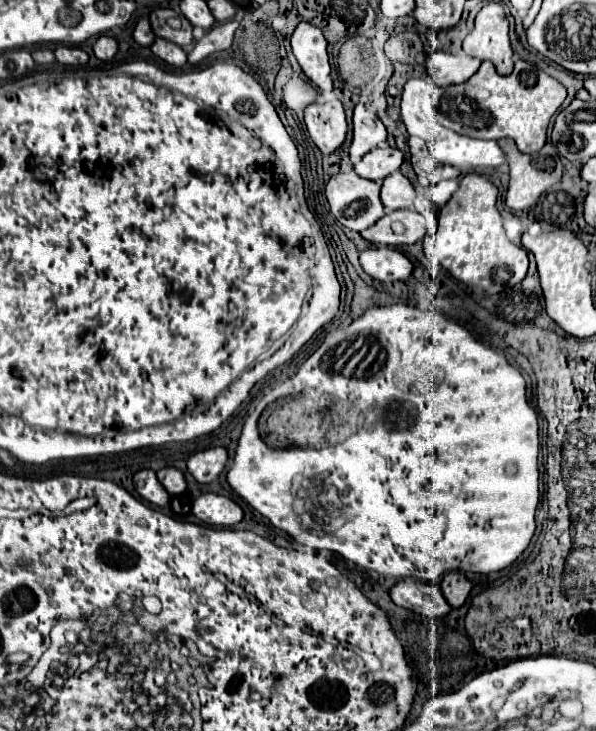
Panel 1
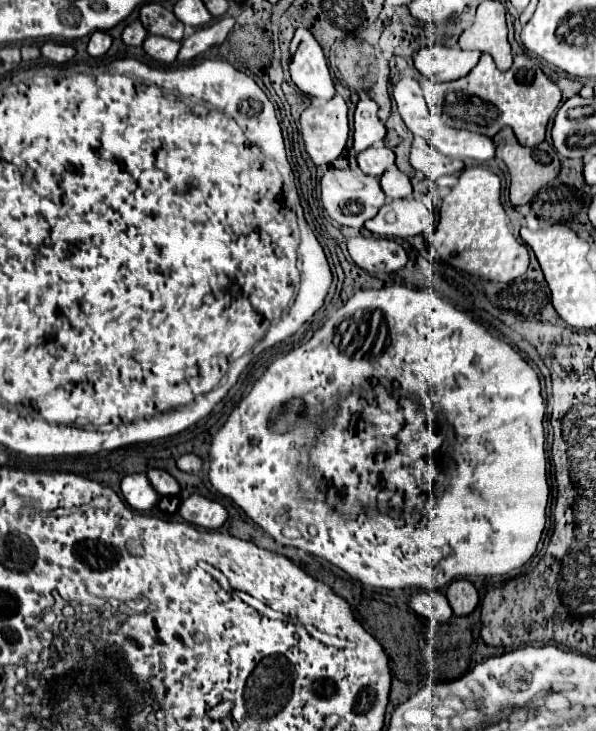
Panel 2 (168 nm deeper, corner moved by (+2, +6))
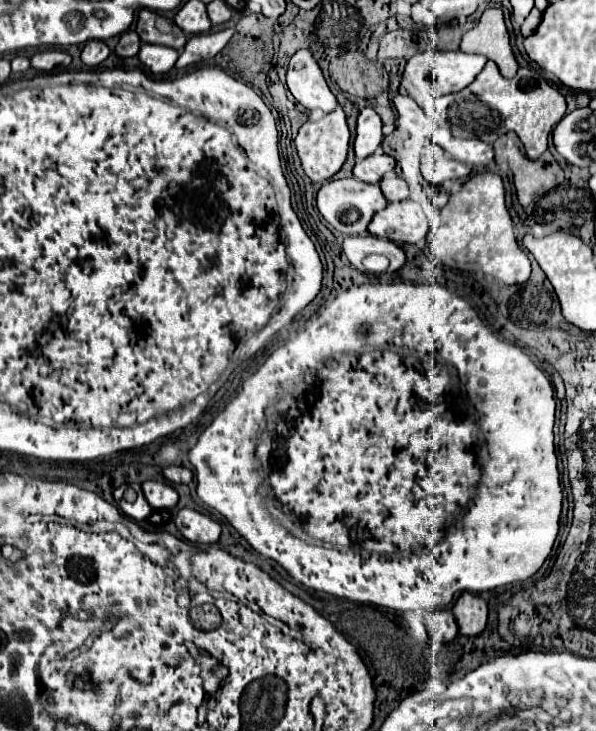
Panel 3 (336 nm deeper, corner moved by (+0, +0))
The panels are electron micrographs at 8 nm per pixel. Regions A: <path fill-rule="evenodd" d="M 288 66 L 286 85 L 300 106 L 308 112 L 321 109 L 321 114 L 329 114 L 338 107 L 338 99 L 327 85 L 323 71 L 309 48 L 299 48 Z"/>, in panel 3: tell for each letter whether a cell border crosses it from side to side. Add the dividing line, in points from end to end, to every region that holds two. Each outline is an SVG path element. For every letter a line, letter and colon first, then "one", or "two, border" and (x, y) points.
A: one

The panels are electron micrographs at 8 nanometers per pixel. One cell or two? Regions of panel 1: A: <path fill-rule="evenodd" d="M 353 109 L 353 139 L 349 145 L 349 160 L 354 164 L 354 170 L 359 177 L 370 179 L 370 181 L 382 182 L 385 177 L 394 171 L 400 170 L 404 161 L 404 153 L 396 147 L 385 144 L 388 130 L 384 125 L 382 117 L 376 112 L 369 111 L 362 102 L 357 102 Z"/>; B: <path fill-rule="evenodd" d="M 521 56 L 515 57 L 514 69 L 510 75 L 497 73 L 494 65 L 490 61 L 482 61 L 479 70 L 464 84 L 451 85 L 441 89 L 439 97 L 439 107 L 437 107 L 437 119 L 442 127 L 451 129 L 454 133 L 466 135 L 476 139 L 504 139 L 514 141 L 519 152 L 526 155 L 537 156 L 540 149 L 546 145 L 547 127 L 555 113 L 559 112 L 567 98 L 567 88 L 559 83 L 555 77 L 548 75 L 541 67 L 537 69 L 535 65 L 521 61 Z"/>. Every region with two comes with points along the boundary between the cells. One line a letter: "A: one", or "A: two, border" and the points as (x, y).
A: two, border (385, 144), (371, 148), (354, 164)
B: one

